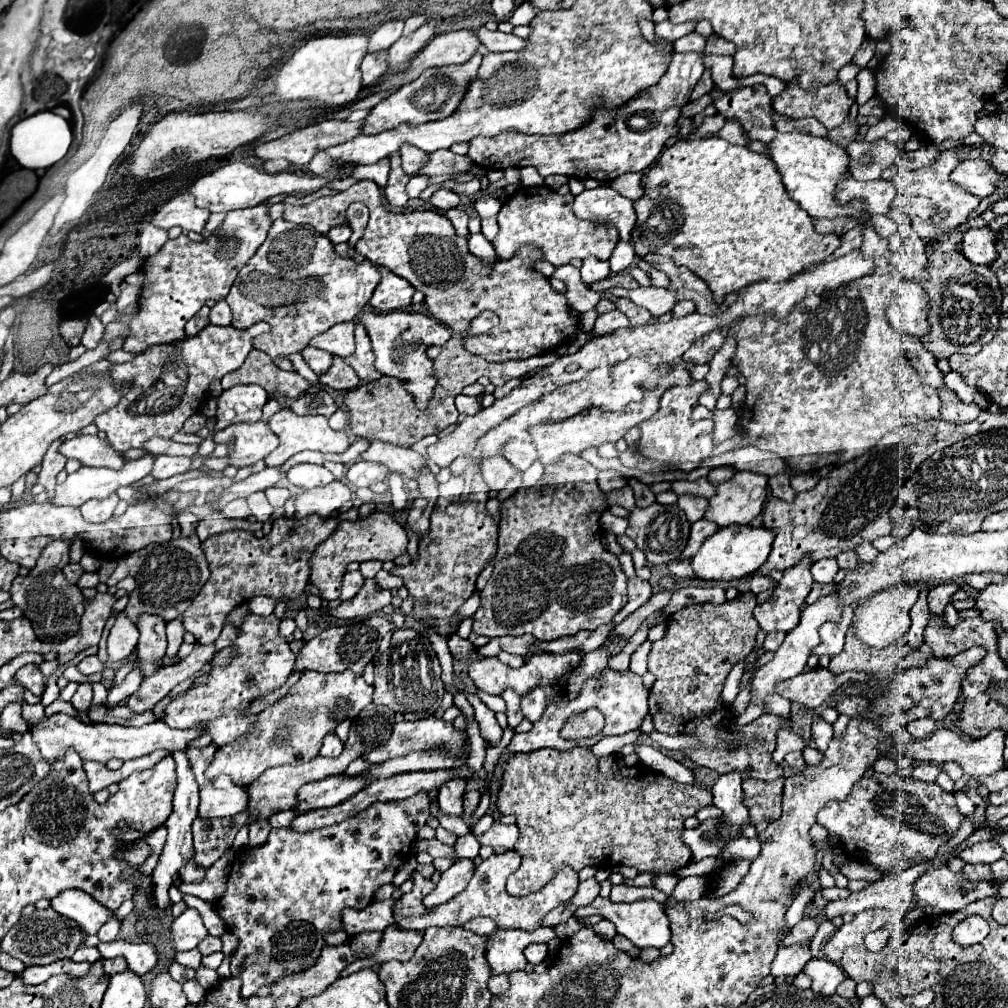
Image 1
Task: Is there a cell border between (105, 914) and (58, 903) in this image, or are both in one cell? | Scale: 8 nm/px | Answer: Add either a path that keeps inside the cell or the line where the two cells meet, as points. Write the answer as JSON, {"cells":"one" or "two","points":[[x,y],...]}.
{"cells":"one","points":[[81,904]]}

